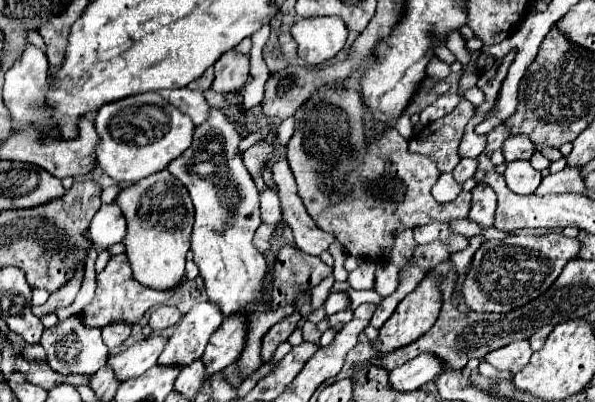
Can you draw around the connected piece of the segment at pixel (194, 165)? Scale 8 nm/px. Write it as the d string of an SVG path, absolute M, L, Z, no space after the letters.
M211 109L203 125L193 131L191 147L173 159L167 169L187 187L195 205L195 227L191 235L193 261L199 265L199 275L205 281L209 301L219 303L223 315L231 315L239 309L249 313L249 337L239 359L239 369L251 375L261 367L261 337L283 317L295 311L287 307L287 313L275 313L273 309L259 305L261 285L267 271L265 257L253 247L253 233L259 227L259 191L241 161L241 123L225 115L223 109Z

